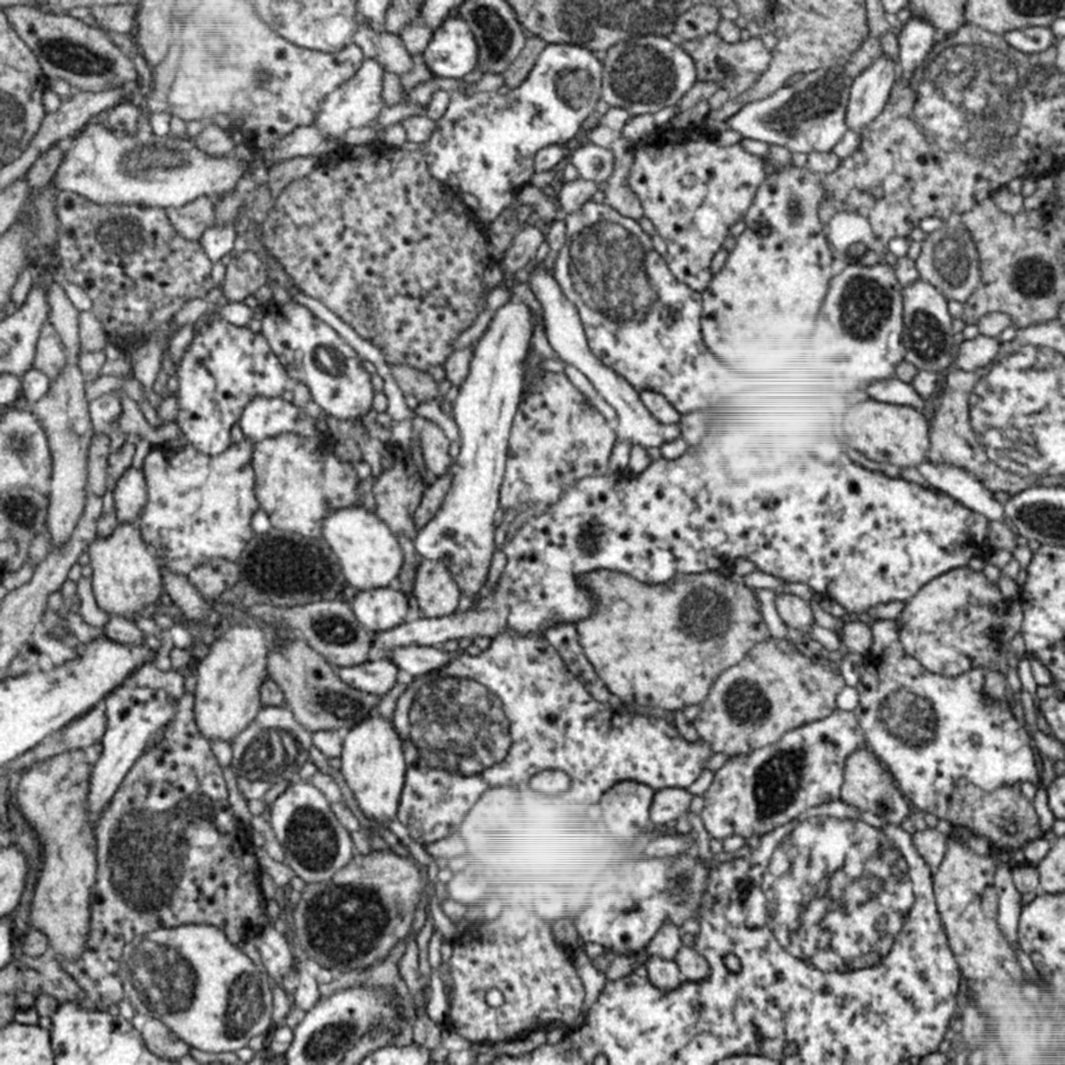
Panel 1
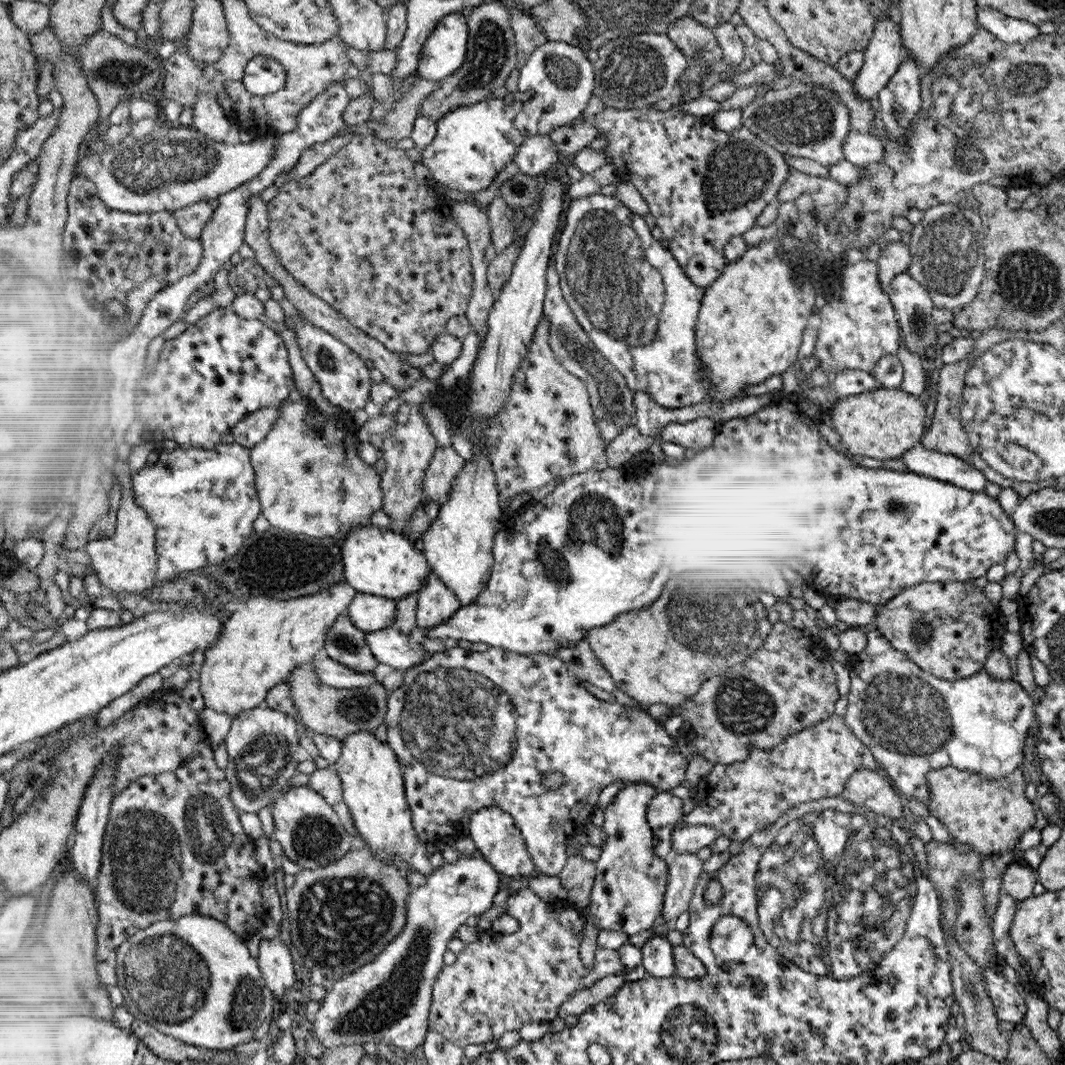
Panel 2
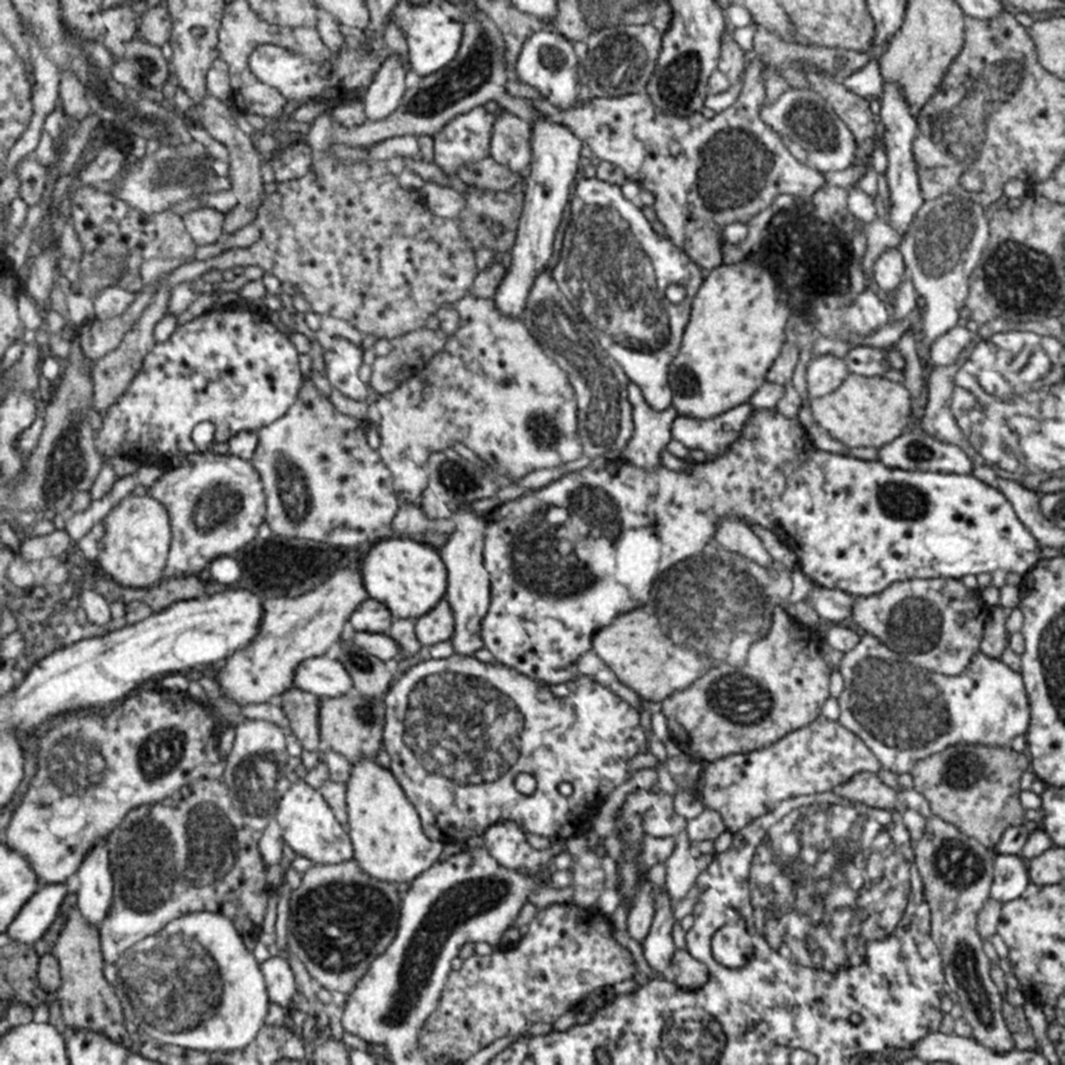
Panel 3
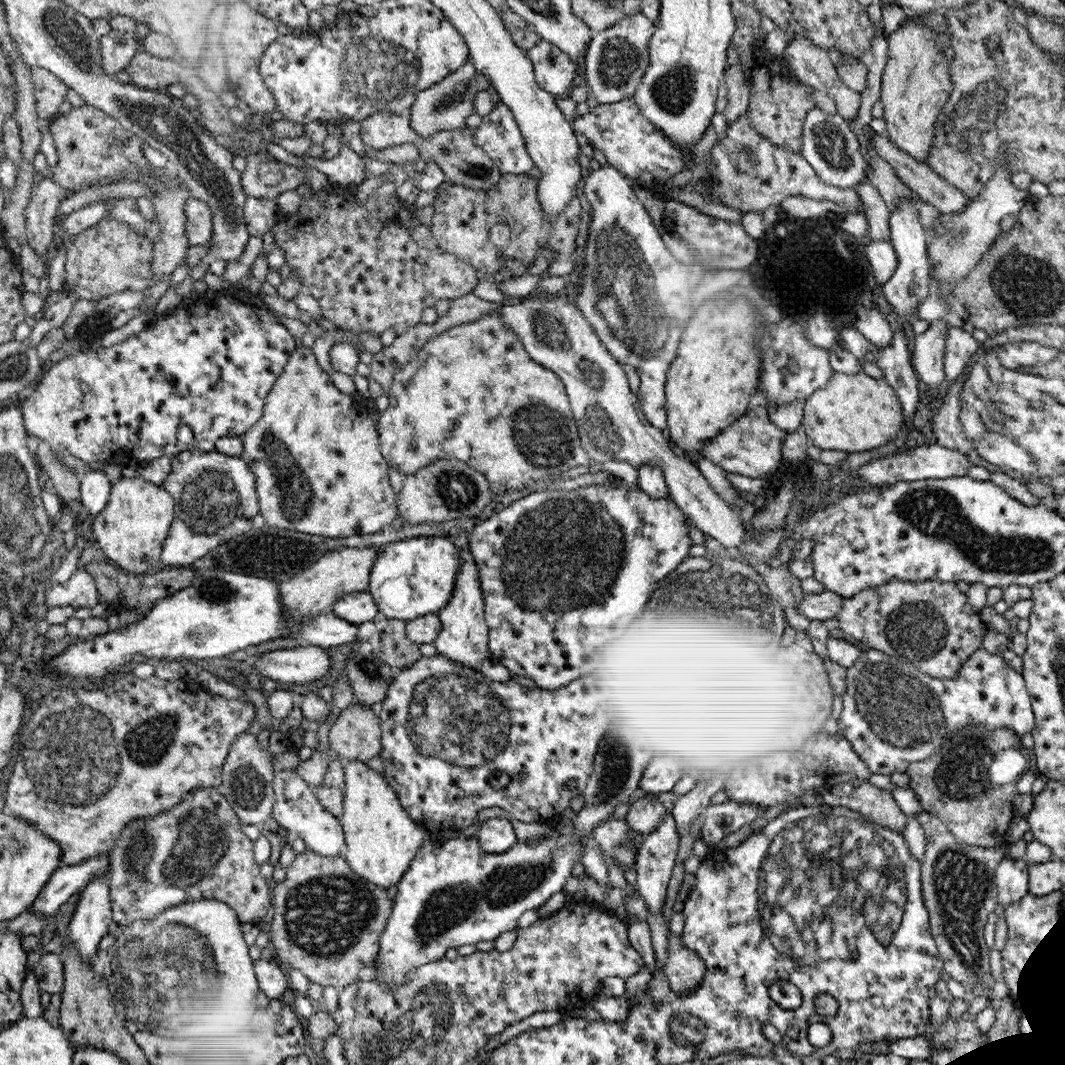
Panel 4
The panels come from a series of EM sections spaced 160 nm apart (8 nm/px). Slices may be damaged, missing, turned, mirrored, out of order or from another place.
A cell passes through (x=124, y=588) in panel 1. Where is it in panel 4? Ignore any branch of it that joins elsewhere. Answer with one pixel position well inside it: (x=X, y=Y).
(x=132, y=531)

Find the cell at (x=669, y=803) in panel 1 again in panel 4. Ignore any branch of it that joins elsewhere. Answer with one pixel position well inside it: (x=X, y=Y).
(x=645, y=816)

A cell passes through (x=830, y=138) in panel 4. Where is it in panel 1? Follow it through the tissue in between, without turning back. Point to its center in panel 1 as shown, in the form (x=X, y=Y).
(x=810, y=117)

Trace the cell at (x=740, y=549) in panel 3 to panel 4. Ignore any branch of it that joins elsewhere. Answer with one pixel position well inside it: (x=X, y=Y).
(x=612, y=427)

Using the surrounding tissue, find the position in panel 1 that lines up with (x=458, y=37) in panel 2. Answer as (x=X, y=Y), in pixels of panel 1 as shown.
(x=458, y=37)

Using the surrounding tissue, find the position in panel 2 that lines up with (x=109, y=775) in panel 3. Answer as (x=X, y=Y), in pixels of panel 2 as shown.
(x=105, y=769)

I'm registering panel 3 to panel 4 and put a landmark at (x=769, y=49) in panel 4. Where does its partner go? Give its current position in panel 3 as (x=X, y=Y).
(x=765, y=43)

